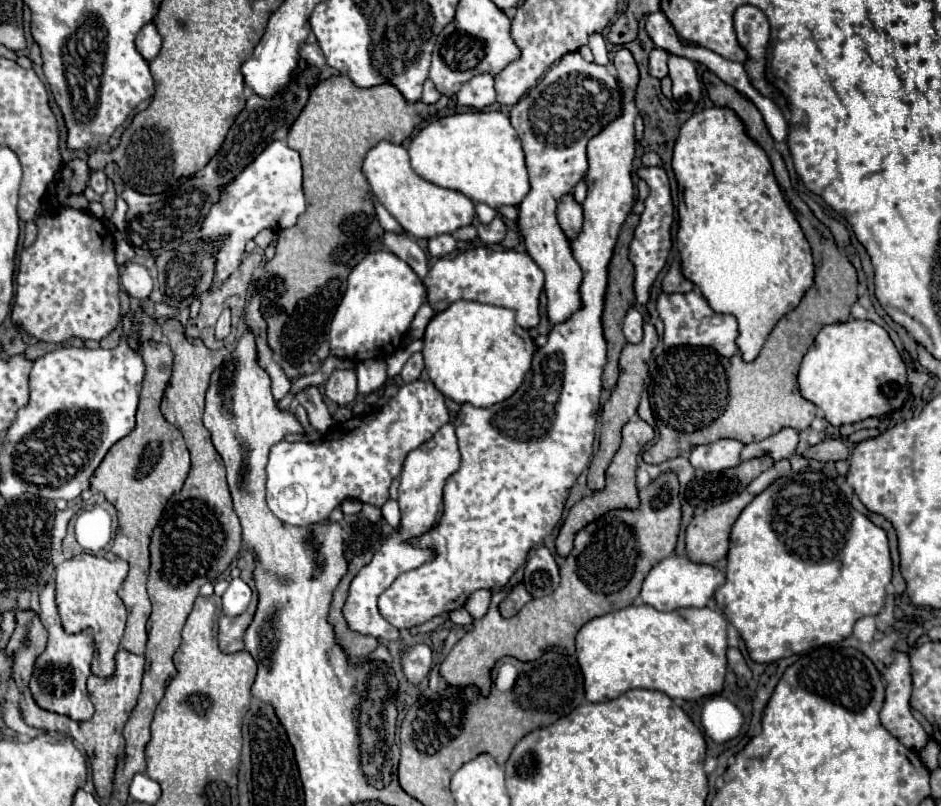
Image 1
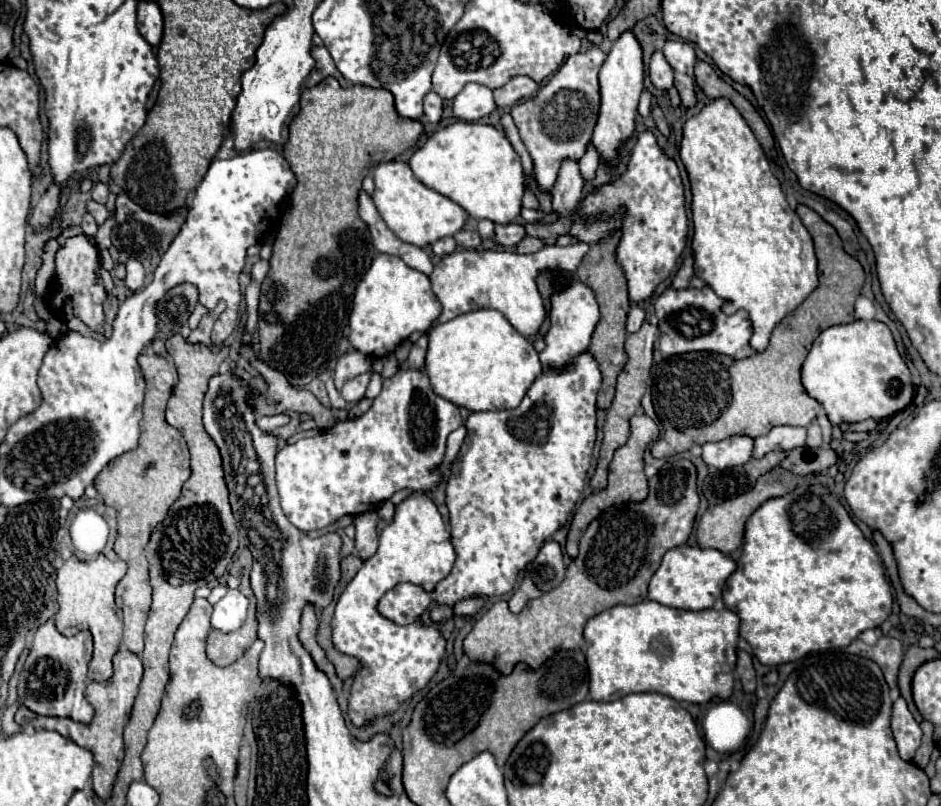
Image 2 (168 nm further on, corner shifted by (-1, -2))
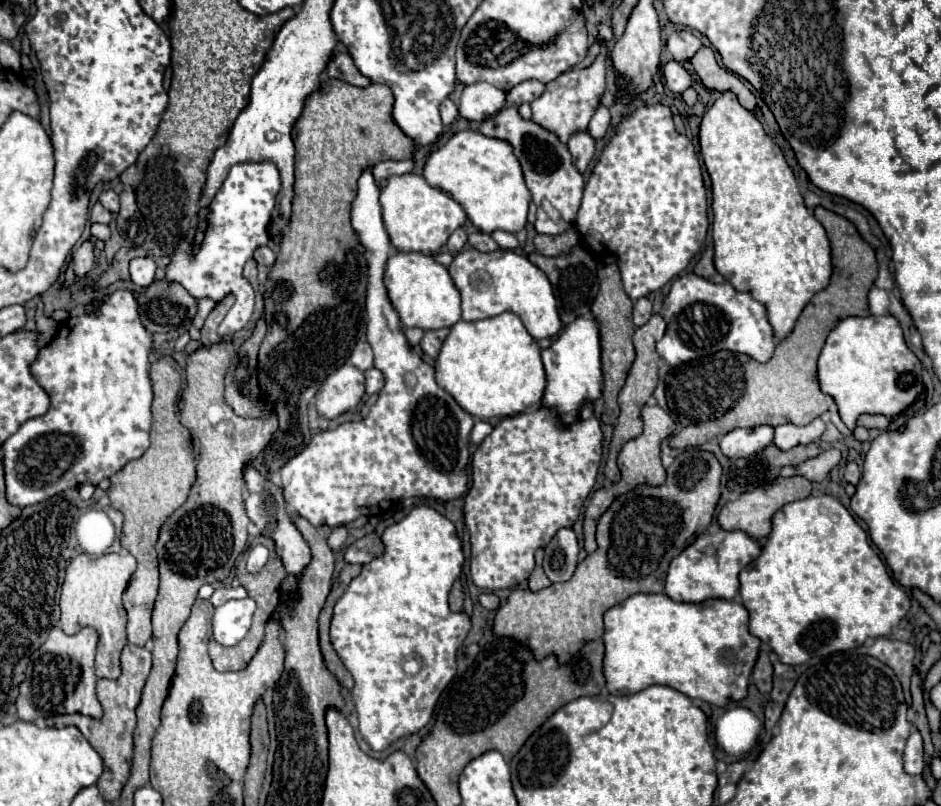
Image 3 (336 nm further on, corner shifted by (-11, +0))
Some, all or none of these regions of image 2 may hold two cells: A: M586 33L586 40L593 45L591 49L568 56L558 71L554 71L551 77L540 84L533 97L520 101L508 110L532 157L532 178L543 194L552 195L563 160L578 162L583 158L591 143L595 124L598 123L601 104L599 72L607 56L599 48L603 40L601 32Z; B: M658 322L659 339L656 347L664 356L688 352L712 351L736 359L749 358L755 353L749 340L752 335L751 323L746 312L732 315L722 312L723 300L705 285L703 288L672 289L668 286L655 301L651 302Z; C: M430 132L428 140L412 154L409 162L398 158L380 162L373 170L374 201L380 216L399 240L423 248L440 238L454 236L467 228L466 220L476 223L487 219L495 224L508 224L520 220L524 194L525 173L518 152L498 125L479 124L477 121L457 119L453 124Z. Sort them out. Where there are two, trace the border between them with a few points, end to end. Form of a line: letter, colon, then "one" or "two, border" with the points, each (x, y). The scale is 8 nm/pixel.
A: one
B: one
C: two, border (408, 162), (411, 171), (423, 183), (455, 201), (470, 219)

